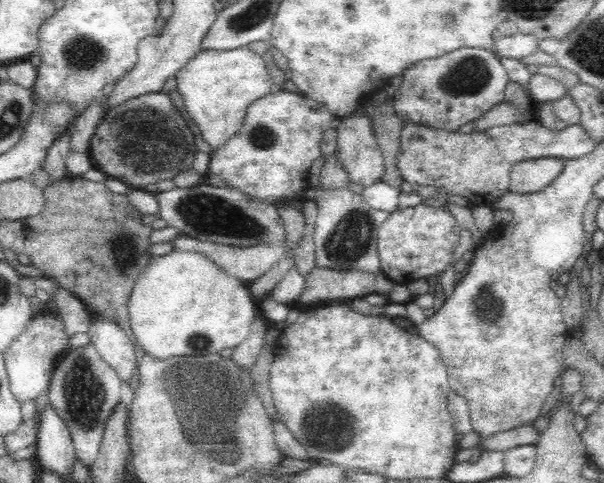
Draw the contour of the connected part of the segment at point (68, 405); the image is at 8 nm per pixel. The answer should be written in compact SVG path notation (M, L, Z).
M92 343L67 351L52 374L48 404L69 428L75 455L81 464L90 466L99 455L107 419L120 403L121 383L117 373L103 361Z

